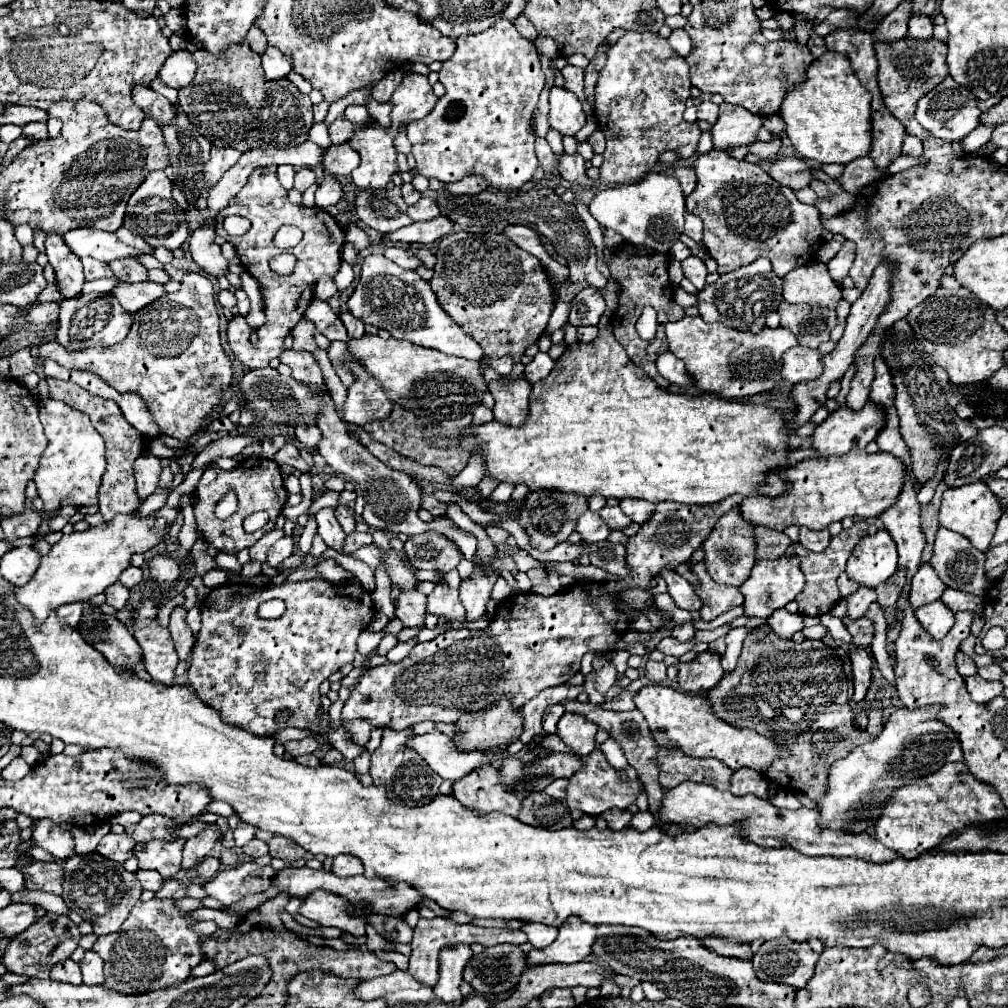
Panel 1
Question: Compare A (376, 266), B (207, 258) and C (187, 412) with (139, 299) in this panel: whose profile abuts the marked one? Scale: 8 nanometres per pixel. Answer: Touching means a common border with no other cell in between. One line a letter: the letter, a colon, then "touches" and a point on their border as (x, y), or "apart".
A: apart
B: apart
C: touches (149, 303)

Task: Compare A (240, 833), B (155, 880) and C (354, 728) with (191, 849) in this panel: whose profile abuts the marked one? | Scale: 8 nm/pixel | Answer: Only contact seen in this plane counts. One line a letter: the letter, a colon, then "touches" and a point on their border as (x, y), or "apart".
A: apart
B: apart
C: apart

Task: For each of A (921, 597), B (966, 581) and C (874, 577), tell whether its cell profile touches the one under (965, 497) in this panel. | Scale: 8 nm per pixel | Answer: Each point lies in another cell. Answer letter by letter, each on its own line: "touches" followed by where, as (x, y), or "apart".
A: apart
B: touches (964, 537)
C: apart

